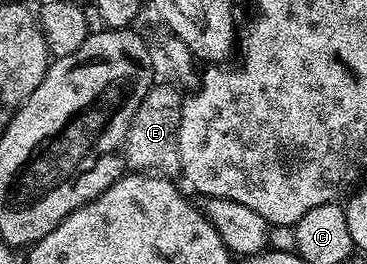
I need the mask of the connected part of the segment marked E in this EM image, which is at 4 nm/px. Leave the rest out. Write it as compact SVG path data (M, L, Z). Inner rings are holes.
M155 82L135 114L127 133L122 152L125 166L134 173L177 176L181 170L181 153L178 149L178 129L181 127L183 94L170 83Z

